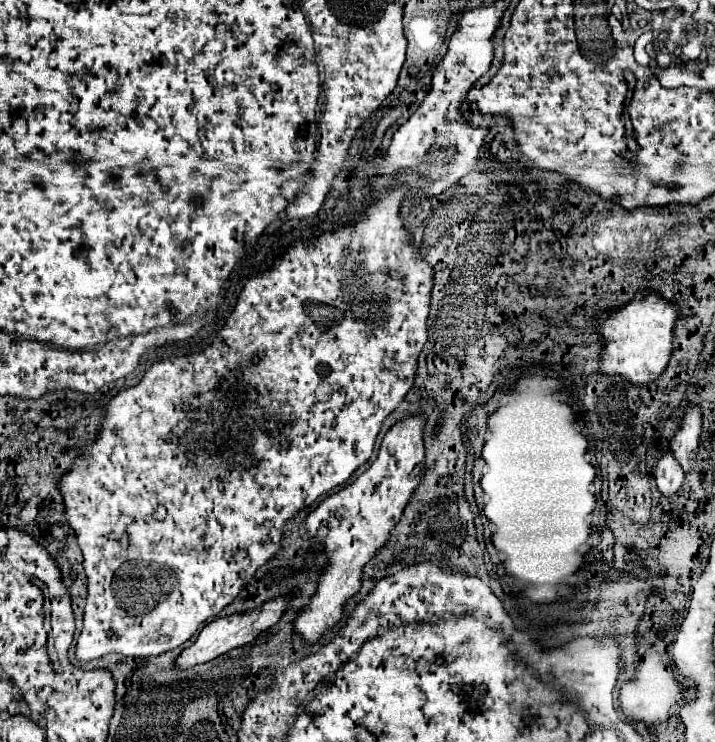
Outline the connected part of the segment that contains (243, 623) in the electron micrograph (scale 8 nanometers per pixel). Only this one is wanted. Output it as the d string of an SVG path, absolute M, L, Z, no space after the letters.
M278 598L278 600L266 602L260 610L254 610L254 612L250 612L250 614L232 614L232 616L224 616L224 618L212 620L210 624L206 624L206 626L200 630L198 640L196 640L190 648L182 650L182 652L176 656L176 660L174 660L174 670L178 670L178 672L190 670L190 668L194 668L194 666L198 666L198 664L206 664L206 662L214 660L214 658L220 656L220 654L226 654L226 652L232 650L232 648L238 648L238 646L244 646L244 644L252 642L260 632L264 632L266 628L274 626L274 624L280 620L280 616L282 616L284 610L286 610L286 600L284 600L284 598Z

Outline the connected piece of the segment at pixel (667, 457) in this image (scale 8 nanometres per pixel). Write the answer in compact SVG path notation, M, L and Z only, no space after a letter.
M666 452L660 460L658 460L658 466L656 466L656 484L658 484L658 490L666 496L666 498L672 498L678 494L682 482L684 482L684 472L682 468L678 466L678 462L674 460L674 456L670 452Z

